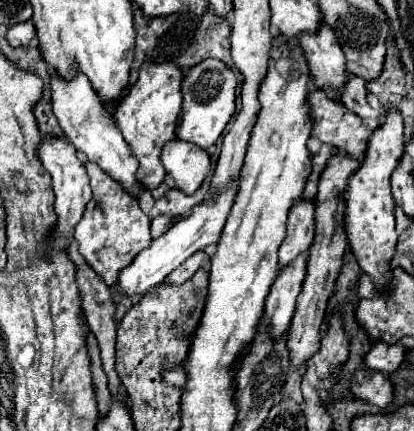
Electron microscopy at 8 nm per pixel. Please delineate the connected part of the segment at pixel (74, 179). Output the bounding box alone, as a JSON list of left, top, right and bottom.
[38,137,90,249]

